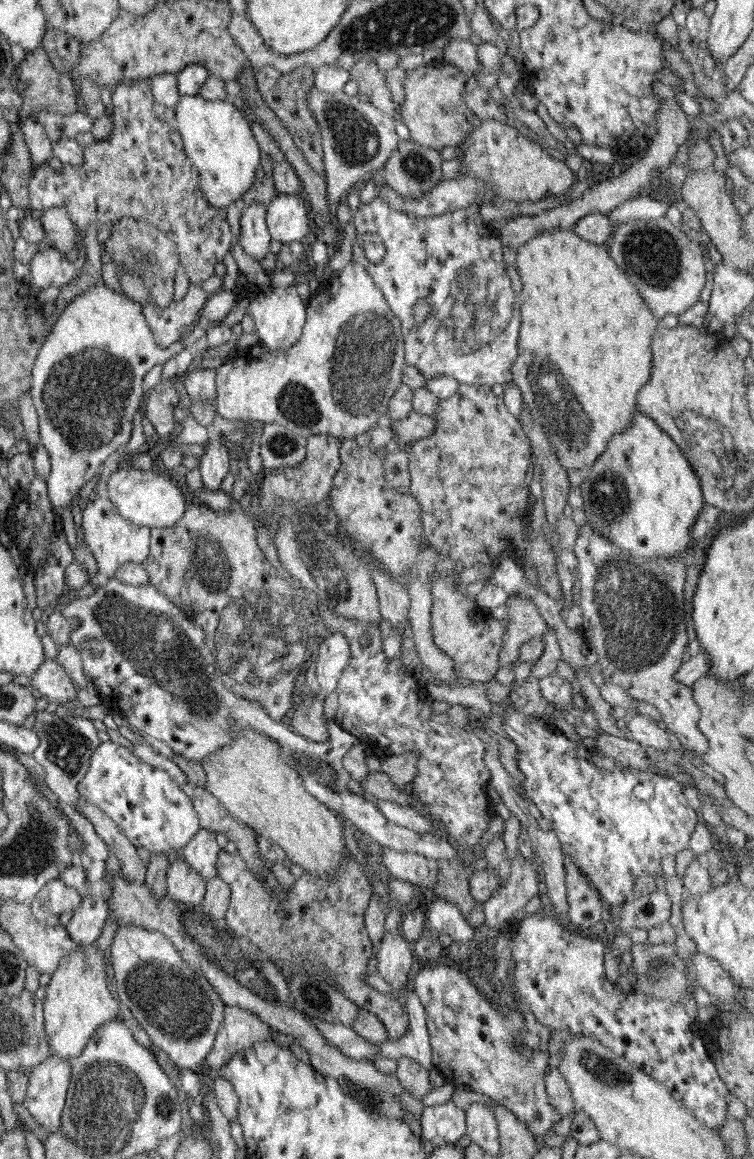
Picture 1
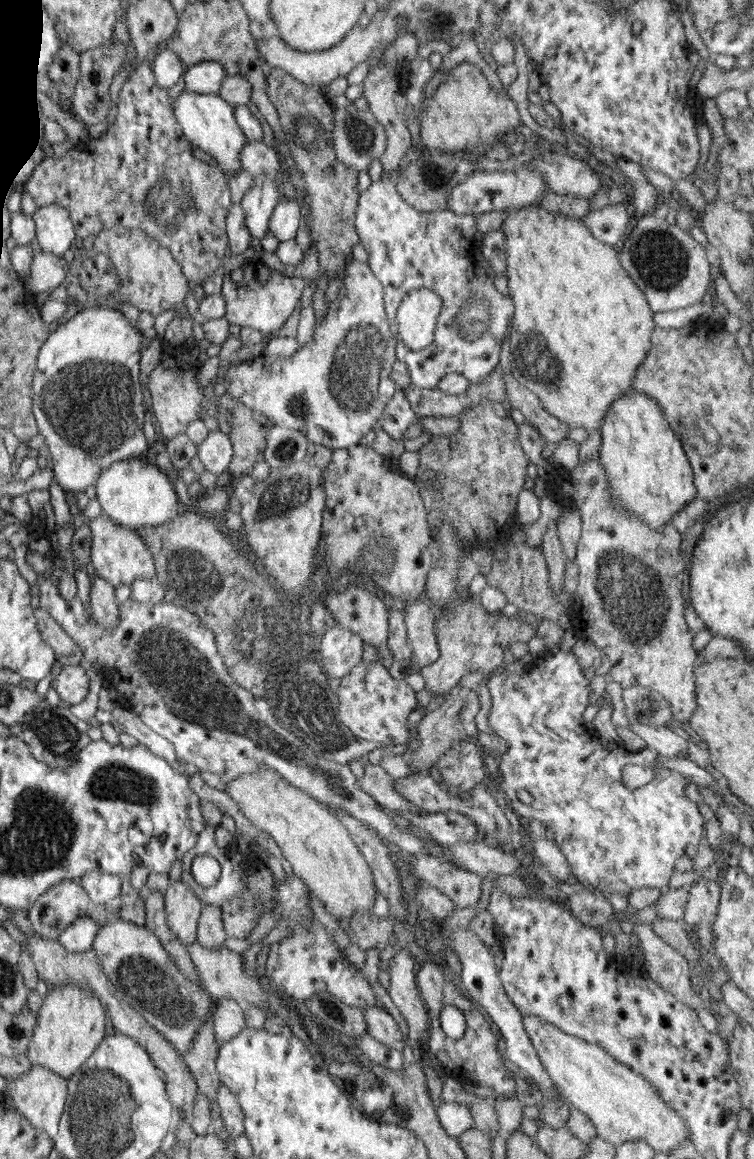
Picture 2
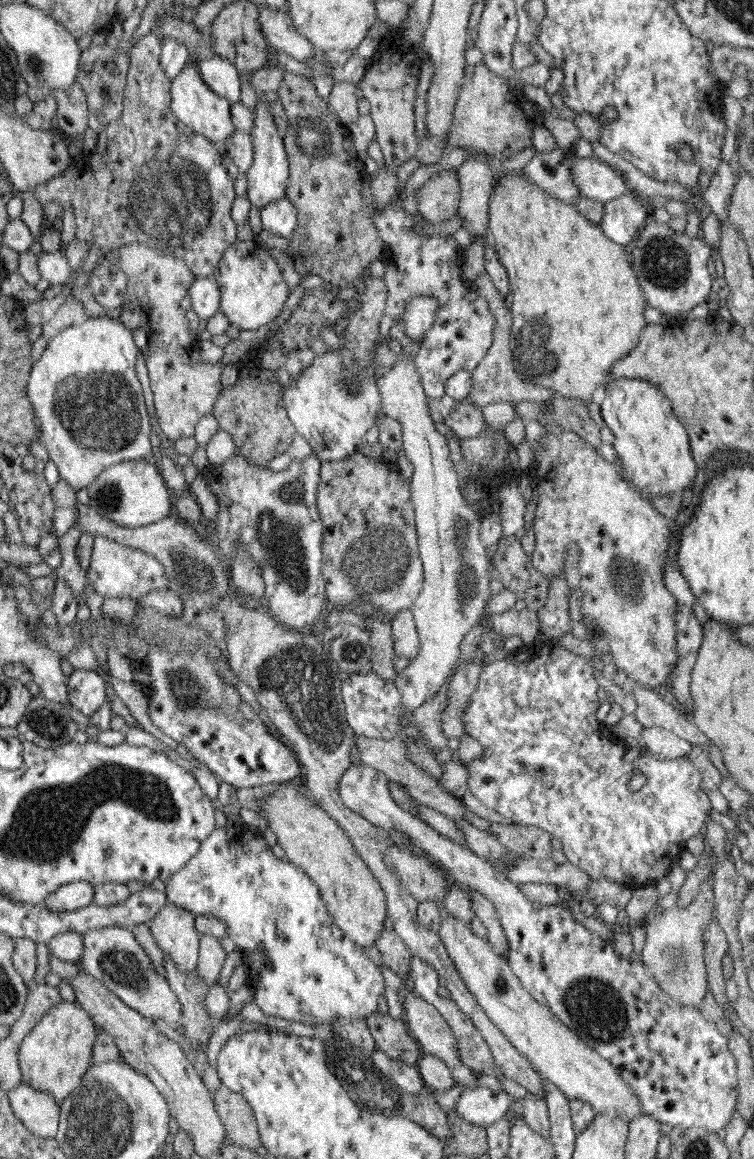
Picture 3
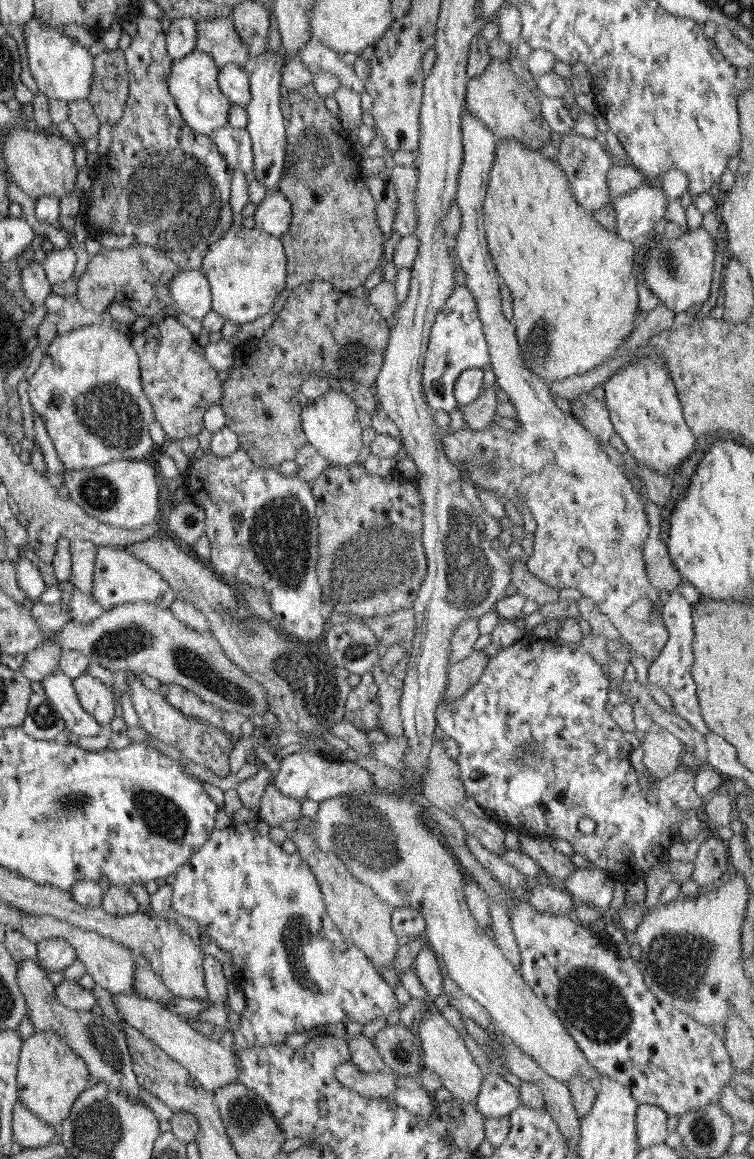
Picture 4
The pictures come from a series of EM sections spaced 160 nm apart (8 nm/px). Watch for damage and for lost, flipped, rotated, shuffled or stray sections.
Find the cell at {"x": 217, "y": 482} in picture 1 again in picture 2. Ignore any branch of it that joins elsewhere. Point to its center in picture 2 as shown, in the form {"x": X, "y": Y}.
{"x": 216, "y": 454}

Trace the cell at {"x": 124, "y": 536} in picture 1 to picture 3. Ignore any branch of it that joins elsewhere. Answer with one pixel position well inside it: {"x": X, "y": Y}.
{"x": 116, "y": 571}

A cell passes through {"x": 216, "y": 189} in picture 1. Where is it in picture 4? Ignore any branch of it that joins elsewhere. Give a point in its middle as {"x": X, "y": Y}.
{"x": 195, "y": 83}

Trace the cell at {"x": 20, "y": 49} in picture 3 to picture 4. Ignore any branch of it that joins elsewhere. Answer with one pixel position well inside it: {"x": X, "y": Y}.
{"x": 62, "y": 70}

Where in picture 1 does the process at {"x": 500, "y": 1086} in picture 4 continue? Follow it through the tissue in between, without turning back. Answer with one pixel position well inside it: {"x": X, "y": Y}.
{"x": 446, "y": 1123}

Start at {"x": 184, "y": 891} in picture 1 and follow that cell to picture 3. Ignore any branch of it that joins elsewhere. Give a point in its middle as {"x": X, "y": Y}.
{"x": 175, "y": 931}

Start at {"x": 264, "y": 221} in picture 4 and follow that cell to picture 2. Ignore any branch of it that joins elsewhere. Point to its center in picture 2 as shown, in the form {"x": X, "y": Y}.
{"x": 285, "y": 220}

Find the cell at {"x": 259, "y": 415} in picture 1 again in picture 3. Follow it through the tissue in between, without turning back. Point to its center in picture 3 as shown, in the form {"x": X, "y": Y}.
{"x": 333, "y": 404}

